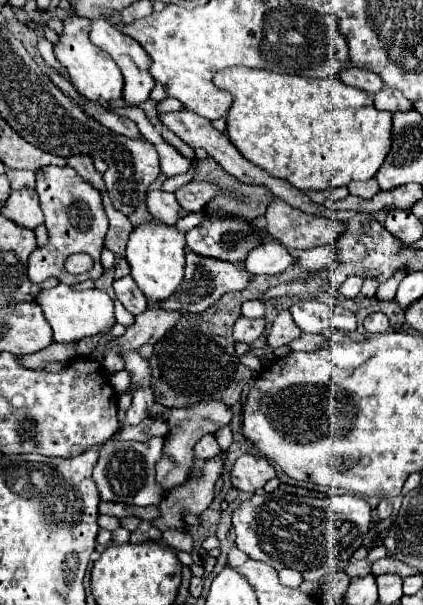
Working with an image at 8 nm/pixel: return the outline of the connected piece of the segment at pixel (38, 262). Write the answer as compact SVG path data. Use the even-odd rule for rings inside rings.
M43 167L37 171L37 193L41 199L41 209L45 215L45 225L49 231L49 241L43 247L37 247L29 257L29 281L41 283L47 277L57 277L61 283L73 285L85 279L99 279L103 275L103 265L99 261L103 241L107 235L107 215L103 211L101 195L95 187L85 183L75 169L71 167ZM75 253L87 253L93 257L95 265L89 273L71 275L65 271L65 259Z

